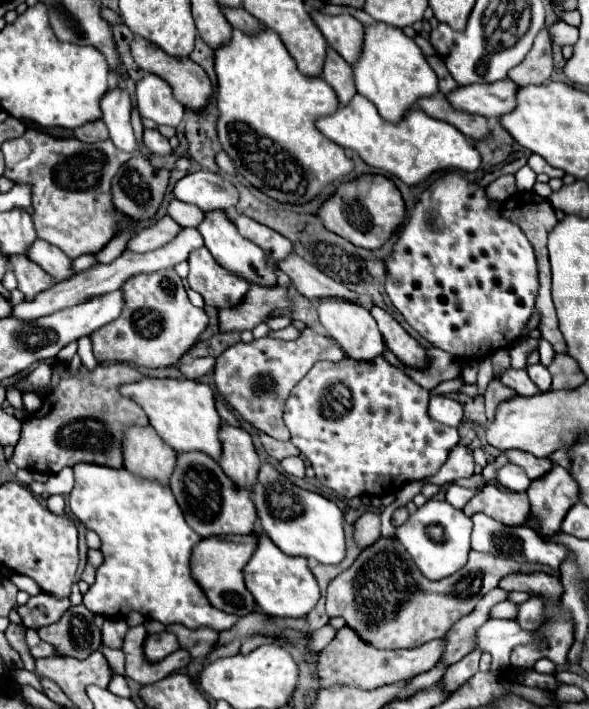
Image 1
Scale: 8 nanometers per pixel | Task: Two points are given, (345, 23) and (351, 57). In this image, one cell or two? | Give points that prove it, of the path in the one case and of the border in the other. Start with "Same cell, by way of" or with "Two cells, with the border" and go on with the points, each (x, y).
Same cell, by way of (356, 39)

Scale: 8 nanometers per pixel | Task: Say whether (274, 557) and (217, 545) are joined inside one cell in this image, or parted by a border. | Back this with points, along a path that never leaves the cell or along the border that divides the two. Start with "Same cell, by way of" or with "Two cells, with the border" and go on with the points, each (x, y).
Two cells, with the border (257, 535), (258, 541), (254, 555), (242, 570), (245, 589), (248, 589), (254, 597), (254, 600), (257, 602), (257, 608)

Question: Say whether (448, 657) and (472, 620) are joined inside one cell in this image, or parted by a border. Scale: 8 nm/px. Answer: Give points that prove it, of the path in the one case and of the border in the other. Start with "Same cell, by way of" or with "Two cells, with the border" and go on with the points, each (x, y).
Same cell, by way of (457, 638)

